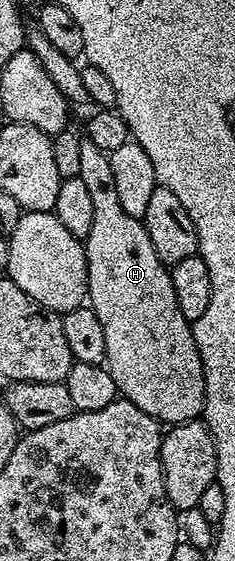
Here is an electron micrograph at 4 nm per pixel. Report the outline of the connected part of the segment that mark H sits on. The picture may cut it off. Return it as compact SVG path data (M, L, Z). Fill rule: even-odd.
M87 139L81 140L80 145L79 176L94 206L90 235L83 238L88 264L87 300L102 322L102 331L106 335L106 368L114 379L119 396L134 403L134 407L142 407L142 411L154 420L168 427L197 420L204 412L204 368L194 343L192 326L178 307L169 266L158 259L158 251L154 251L154 243L150 243L150 235L146 235L143 220L126 215L122 203L118 203L114 171L110 171L108 154Z

